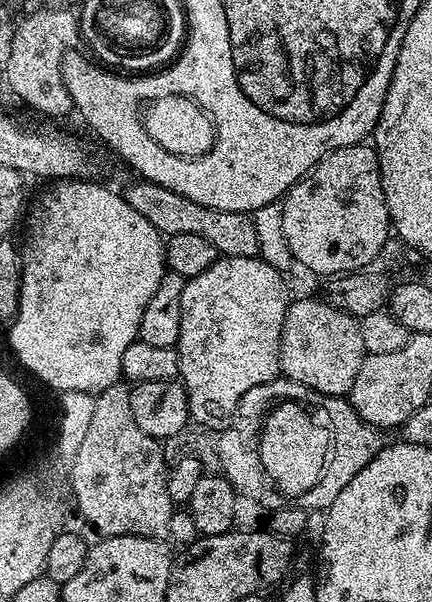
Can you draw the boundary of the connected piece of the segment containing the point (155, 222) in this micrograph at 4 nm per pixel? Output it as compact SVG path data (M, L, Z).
M134 181L125 190L125 198L153 229L157 229L159 234L164 237L170 237L177 233L193 233L196 237L202 237L204 241L209 241L213 249L217 249L220 256L223 257L256 257L259 253L257 245L257 231L255 229L255 220L250 214L241 211L222 211L221 209L209 209L205 205L197 205L197 201L189 201L189 197L181 197L181 193L173 193L173 189L165 189L156 183L146 181Z

